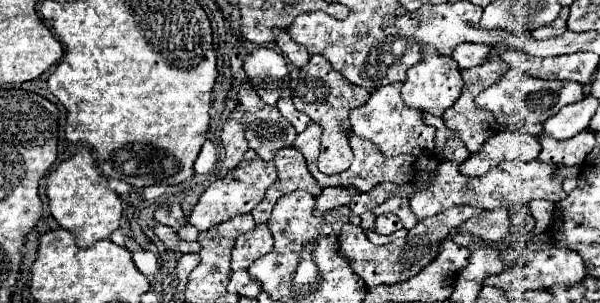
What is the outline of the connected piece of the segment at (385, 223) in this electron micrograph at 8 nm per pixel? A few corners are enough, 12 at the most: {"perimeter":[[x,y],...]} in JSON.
{"perimeter":[[378,215],[374,231],[390,235],[402,229],[396,215]]}

